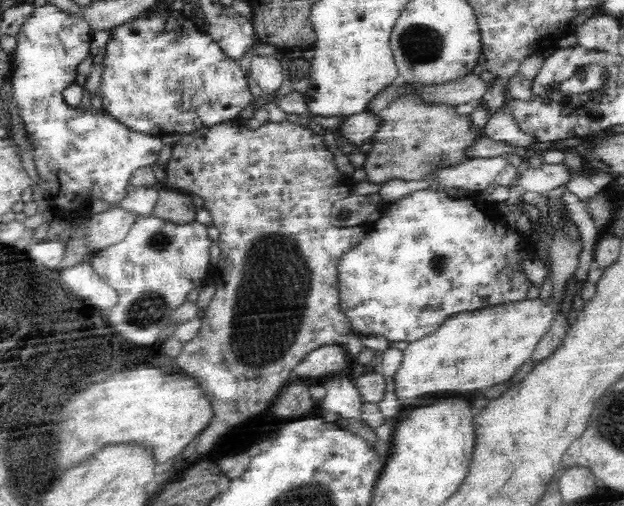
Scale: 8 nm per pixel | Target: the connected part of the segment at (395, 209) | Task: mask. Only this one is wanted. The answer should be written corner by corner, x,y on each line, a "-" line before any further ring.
422,189
405,195
391,204
387,204
381,210
381,216
375,222
368,226
365,238
354,245
341,257
338,262
337,272
340,277
340,307
341,310
351,320
353,332
360,335
383,336
391,342
415,342
421,340
424,336
429,336
435,332
448,318
462,312
471,312
481,310
487,307
495,307
503,303
519,302
527,299
527,289
532,282
525,276
525,273
518,268
522,260
535,252
535,244
531,244
531,235
527,238
527,233
513,234
513,231
507,230
502,220
502,212
497,212
495,205
492,205
493,218
489,218
485,212
481,212
475,202
475,194
463,194
450,192
444,189

